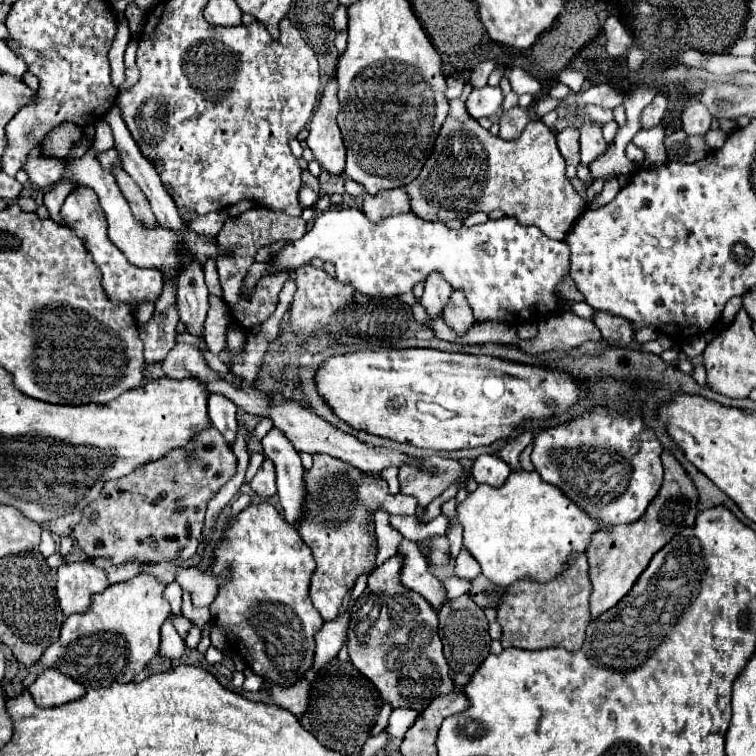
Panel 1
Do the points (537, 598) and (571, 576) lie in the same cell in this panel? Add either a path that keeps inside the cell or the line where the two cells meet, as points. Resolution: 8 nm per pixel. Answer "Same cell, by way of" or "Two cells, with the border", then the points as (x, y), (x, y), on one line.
Same cell, by way of (556, 596)

